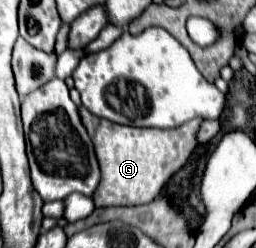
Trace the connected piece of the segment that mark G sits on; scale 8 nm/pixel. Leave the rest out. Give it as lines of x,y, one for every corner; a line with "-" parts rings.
79,107
79,117
93,141
101,169
101,181
95,195
91,197
95,207
143,205
153,201
169,177
177,173
191,157
193,149
197,147
195,131
201,123
201,119
193,119
177,129
135,129
99,119
85,107

